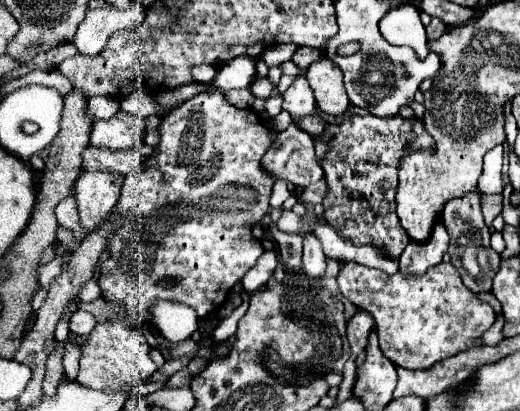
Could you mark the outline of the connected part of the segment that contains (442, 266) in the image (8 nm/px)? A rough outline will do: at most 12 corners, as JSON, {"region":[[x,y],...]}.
{"region":[[342,263],[340,293],[404,369],[494,323],[452,263],[422,277]]}

